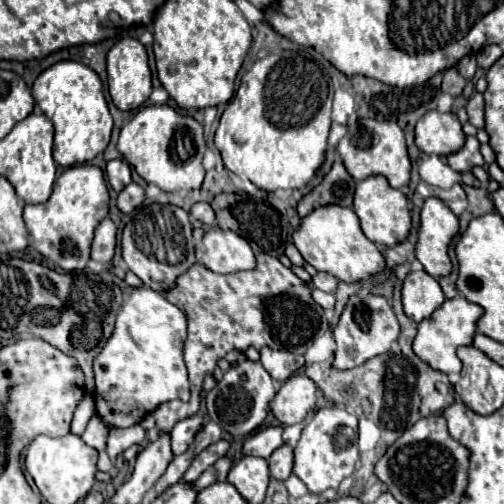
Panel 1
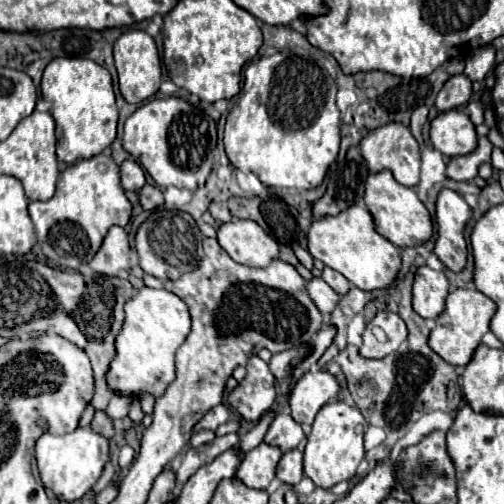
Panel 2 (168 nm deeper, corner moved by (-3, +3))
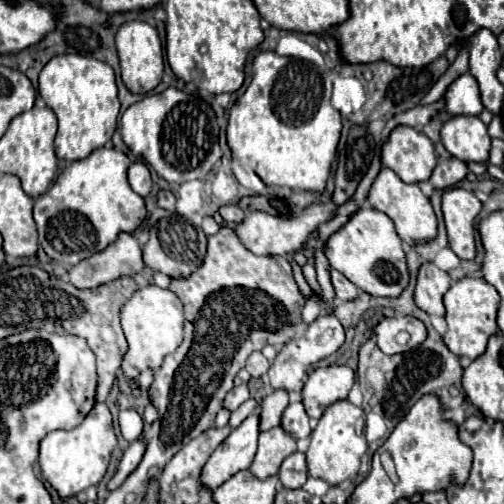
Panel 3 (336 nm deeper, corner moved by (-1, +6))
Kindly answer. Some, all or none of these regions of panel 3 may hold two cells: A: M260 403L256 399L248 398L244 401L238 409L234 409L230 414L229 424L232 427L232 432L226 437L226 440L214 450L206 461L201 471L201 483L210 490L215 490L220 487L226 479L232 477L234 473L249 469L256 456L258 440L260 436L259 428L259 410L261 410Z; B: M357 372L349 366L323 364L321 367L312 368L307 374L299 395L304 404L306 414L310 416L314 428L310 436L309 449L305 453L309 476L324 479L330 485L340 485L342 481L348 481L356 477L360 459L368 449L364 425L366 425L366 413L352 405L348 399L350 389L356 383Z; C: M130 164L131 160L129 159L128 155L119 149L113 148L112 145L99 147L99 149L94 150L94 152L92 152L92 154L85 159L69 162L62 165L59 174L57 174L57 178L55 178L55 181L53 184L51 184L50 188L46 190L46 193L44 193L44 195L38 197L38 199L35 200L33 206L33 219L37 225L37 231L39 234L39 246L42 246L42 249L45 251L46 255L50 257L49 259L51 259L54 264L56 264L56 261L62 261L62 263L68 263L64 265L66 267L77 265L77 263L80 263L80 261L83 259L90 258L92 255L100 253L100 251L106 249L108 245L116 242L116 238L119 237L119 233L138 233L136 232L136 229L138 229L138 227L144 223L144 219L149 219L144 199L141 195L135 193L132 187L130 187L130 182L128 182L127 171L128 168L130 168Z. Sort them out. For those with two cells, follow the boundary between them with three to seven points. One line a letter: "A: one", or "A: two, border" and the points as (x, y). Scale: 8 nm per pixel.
A: two, border (258, 411), (254, 410), (232, 429)
B: two, border (341, 401), (336, 400), (333, 402), (313, 423)
C: one

